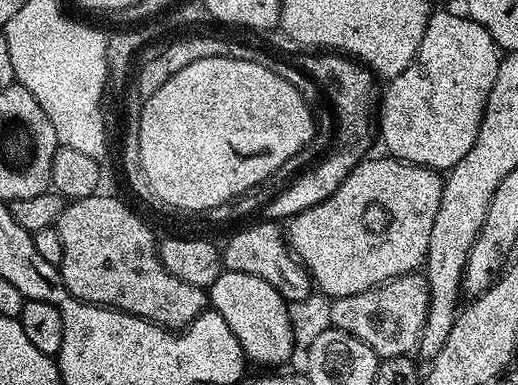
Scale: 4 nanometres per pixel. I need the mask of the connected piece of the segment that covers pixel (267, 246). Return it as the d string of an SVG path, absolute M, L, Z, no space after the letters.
M260 220L260 225L251 225L248 229L239 229L222 246L224 270L229 272L245 272L259 276L276 288L277 292L288 303L303 300L313 293L313 282L302 261L291 251L287 244L284 230L270 220Z

